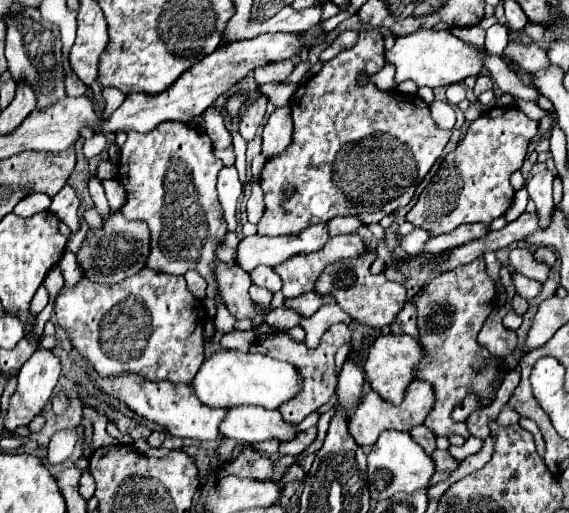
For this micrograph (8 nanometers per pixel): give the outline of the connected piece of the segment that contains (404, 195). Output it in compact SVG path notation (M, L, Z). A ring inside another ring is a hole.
M363 29L359 33L359 41L353 49L347 49L343 53L339 53L335 59L327 61L321 71L317 75L313 75L309 81L305 81L303 85L297 87L295 95L291 97L289 101L289 107L291 107L291 115L293 115L293 125L295 125L295 133L293 133L293 143L287 147L285 153L269 159L261 171L261 189L265 193L265 215L261 217L261 221L257 223L257 233L259 235L299 235L303 229L307 229L309 225L315 225L315 223L327 223L331 217L347 217L347 215L355 215L359 217L365 225L369 223L379 223L385 215L389 213L395 213L397 209L405 207L411 197L415 195L415 189L417 185L423 181L423 177L429 173L429 169L433 167L433 163L439 159L443 147L447 145L449 137L451 137L451 131L443 131L435 125L435 121L431 119L431 113L429 113L429 105L417 97L417 95L403 95L403 93L397 93L397 91L381 91L377 89L375 83L369 83L365 87L359 87L355 77L365 71L367 75L375 75L381 71L381 67L385 65L383 61L383 53L385 53L385 47L383 47L383 35L377 31L377 29ZM287 187L293 187L293 193L289 197L285 197L285 189Z

